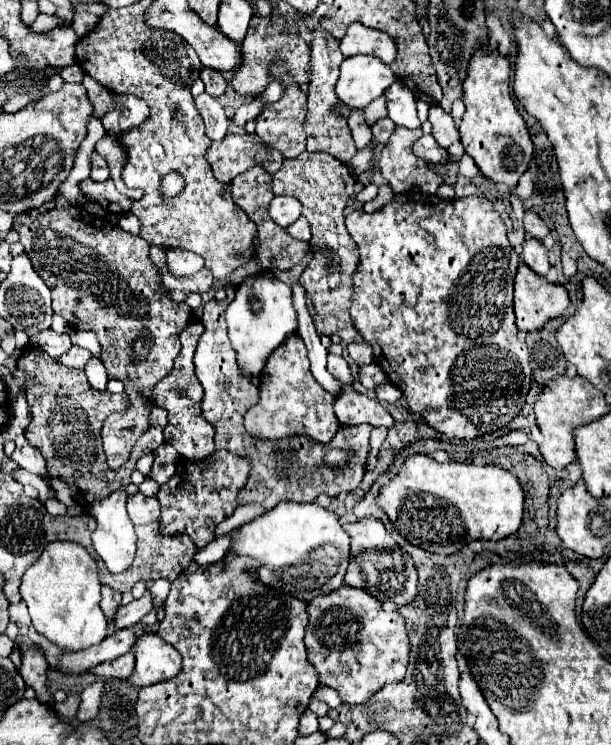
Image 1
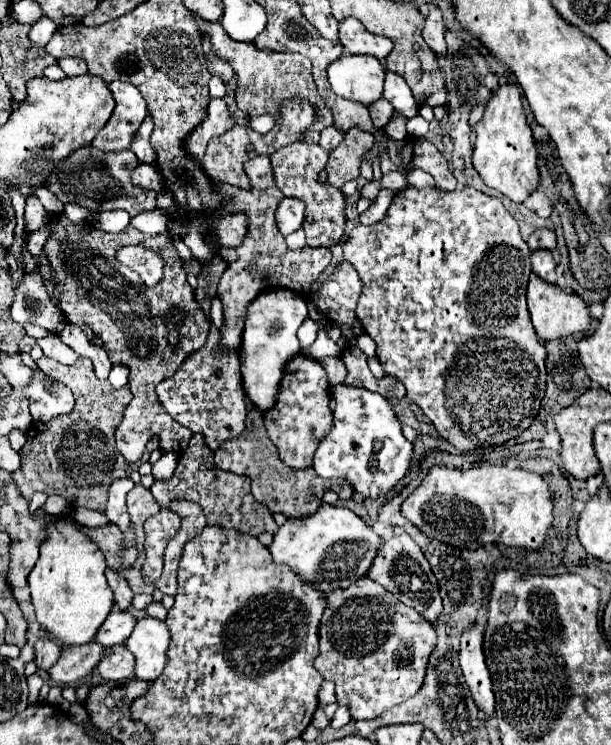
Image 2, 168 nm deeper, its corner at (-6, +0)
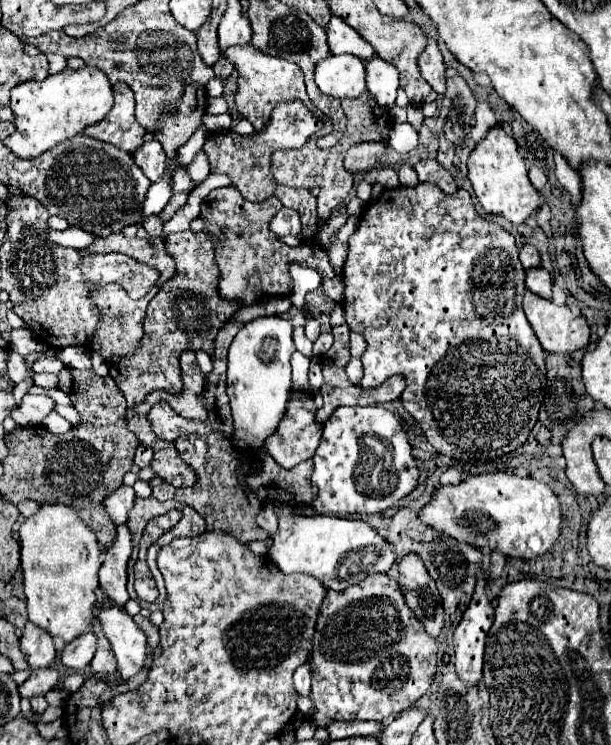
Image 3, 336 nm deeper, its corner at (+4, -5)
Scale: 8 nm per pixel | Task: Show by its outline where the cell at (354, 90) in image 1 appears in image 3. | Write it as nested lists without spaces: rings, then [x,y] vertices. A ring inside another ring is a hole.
[[[327,56],[315,64],[315,84],[333,98],[357,98],[365,86],[365,64],[357,56]]]

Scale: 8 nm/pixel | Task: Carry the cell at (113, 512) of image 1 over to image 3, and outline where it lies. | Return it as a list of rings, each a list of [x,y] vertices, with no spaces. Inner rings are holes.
[[[121,484],[117,490],[113,490],[105,500],[103,500],[103,506],[109,514],[109,520],[115,524],[115,526],[121,526],[127,522],[127,512],[131,510],[133,506],[133,498],[135,498],[135,492],[131,486],[125,486]]]

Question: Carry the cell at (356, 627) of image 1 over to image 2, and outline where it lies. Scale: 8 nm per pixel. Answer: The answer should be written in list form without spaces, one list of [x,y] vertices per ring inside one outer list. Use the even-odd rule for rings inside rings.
[[[363,577],[347,589],[337,589],[327,595],[327,609],[319,625],[321,653],[315,659],[315,669],[323,679],[335,683],[337,703],[349,707],[353,719],[375,719],[383,711],[397,707],[413,697],[425,679],[429,655],[435,651],[437,633],[435,627],[421,617],[415,609],[403,605],[393,593],[389,593],[377,581]]]

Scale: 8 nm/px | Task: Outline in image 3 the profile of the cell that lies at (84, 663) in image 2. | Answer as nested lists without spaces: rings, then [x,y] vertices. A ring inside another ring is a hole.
[[[39,668],[33,670],[33,674],[19,686],[21,696],[37,696],[37,694],[47,694],[51,688],[55,688],[59,682],[59,670],[55,668]]]

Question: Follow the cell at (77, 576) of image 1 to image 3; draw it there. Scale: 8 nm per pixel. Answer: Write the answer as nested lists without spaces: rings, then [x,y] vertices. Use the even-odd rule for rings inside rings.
[[[43,504],[35,516],[21,524],[19,538],[29,620],[69,644],[89,632],[89,622],[95,618],[97,572],[103,562],[99,542],[77,512],[63,504]]]

